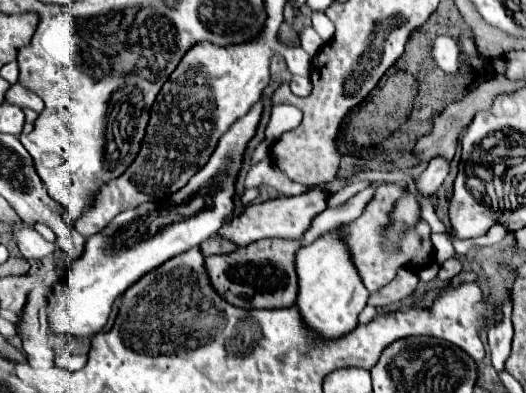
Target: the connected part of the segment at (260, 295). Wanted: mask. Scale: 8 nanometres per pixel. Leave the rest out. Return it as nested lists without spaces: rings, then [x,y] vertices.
[[[268,238],[238,248],[232,254],[208,256],[204,260],[204,268],[216,294],[232,302],[232,306],[240,306],[244,310],[290,308],[294,306],[296,290],[298,290],[296,272],[294,272],[294,254],[298,248],[300,248],[298,240]]]

